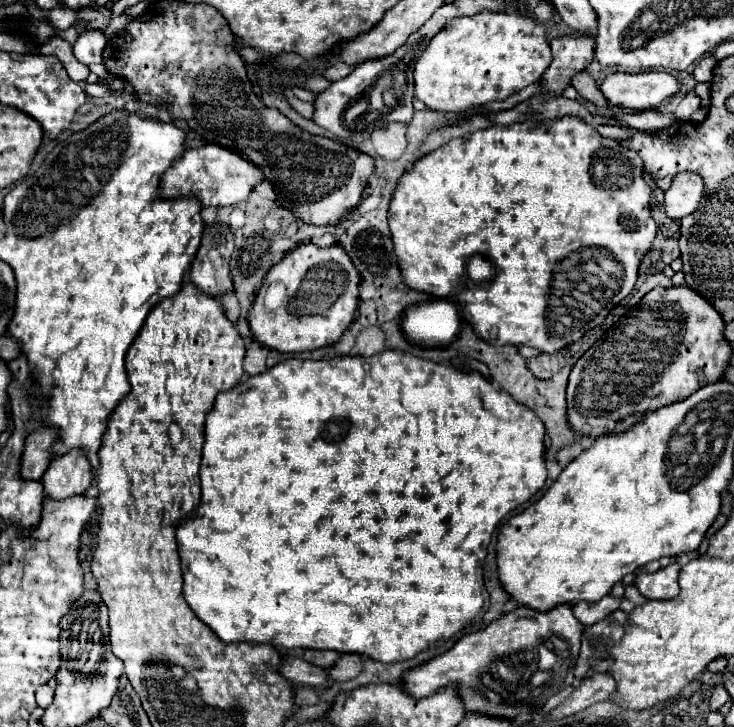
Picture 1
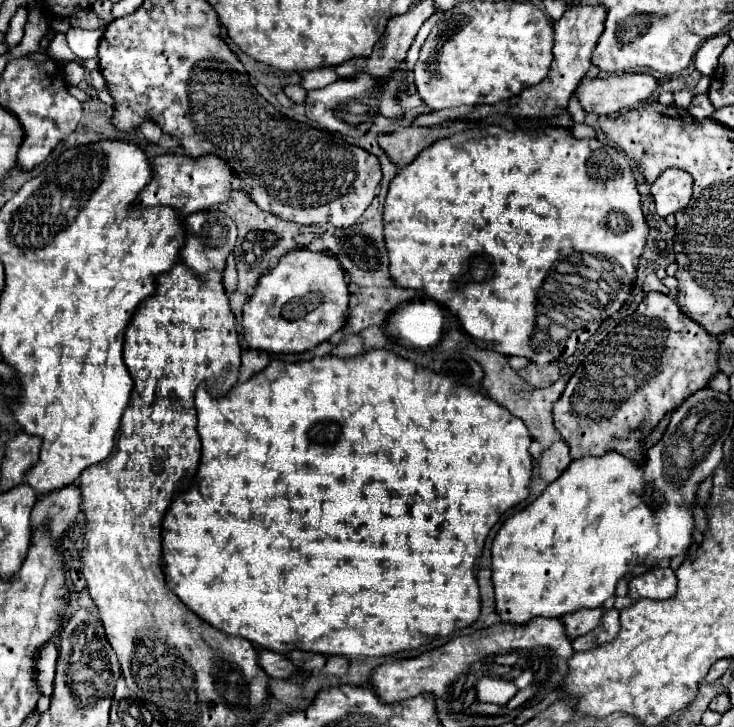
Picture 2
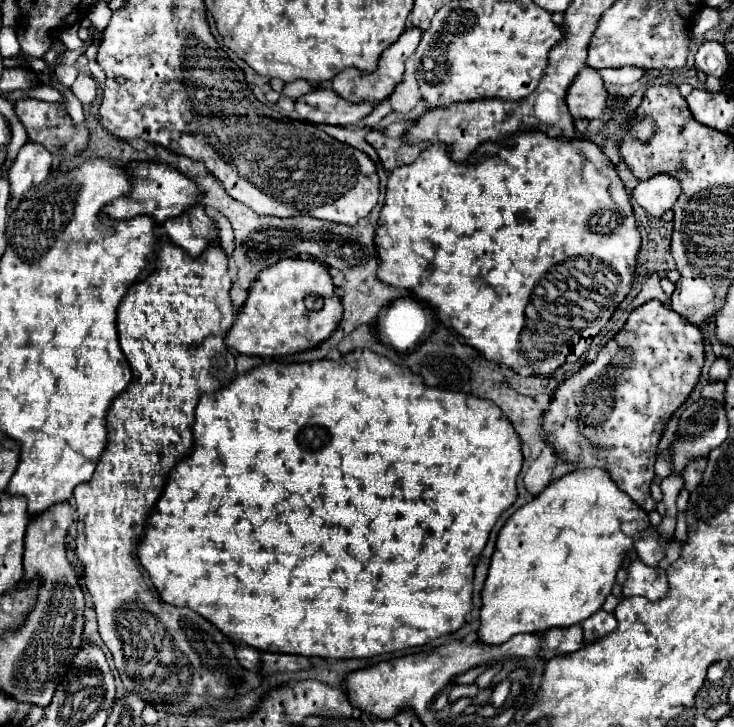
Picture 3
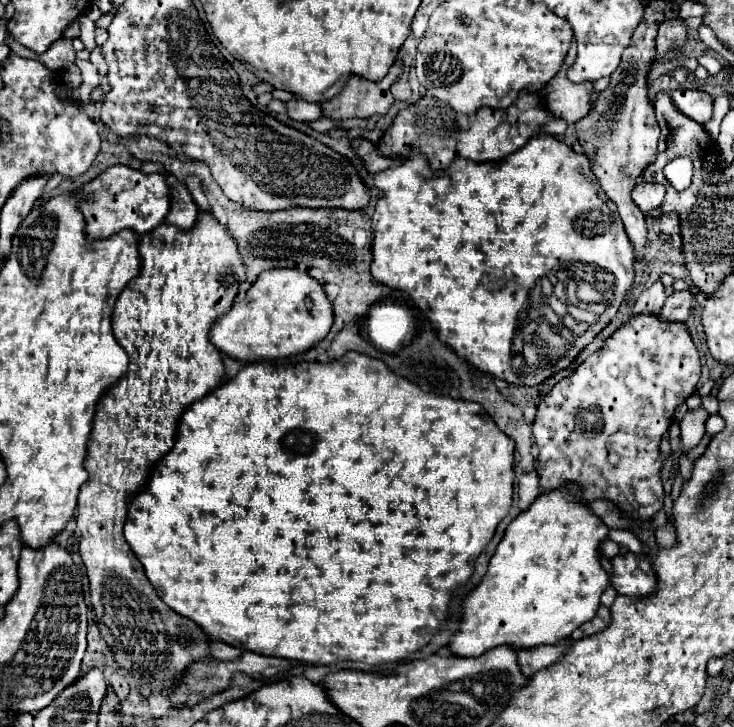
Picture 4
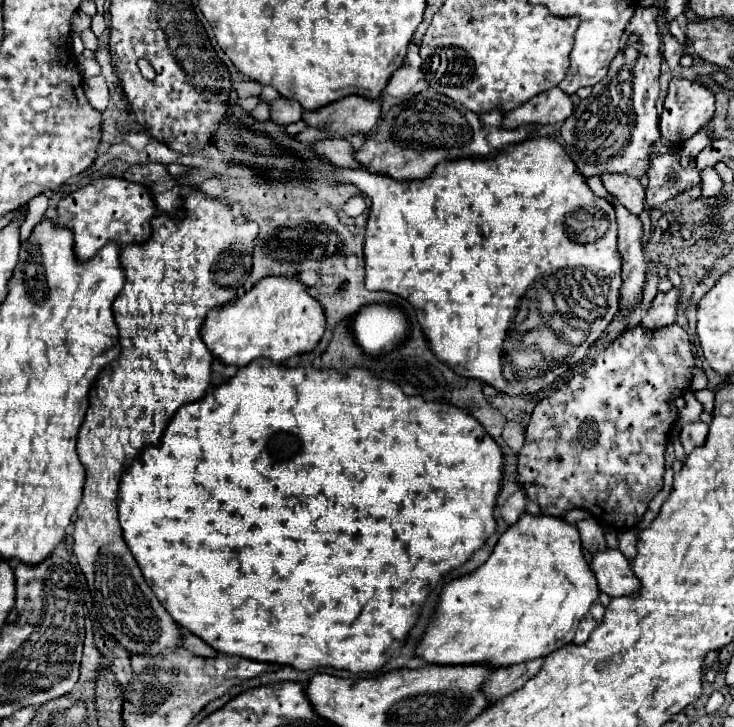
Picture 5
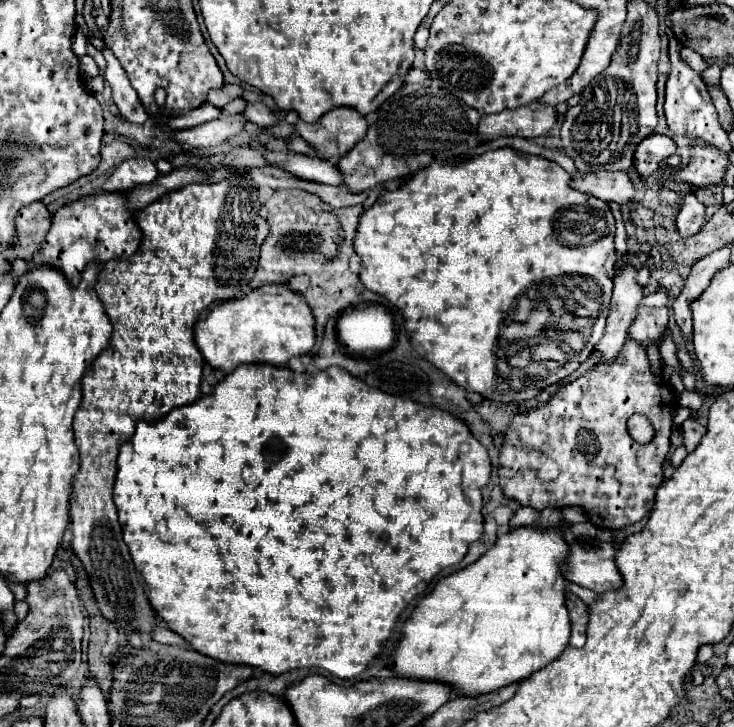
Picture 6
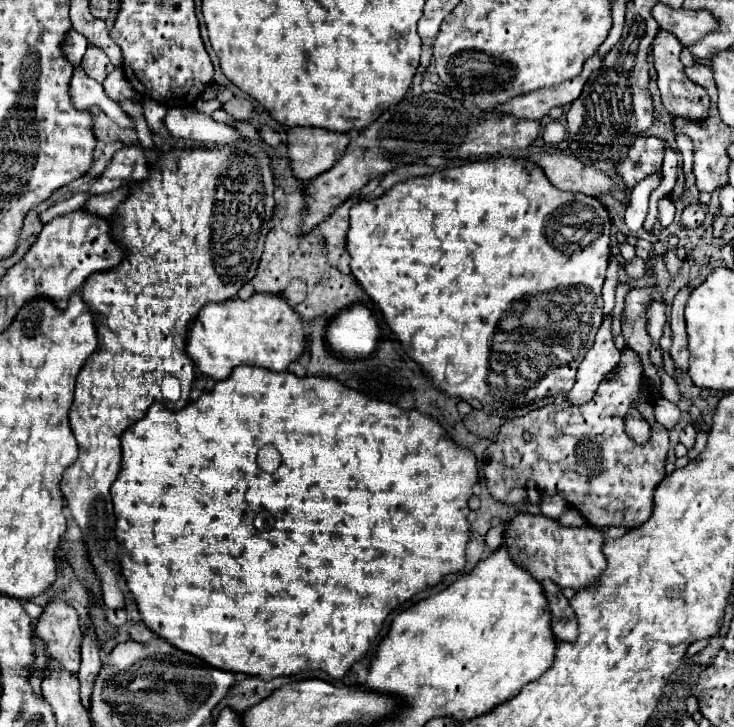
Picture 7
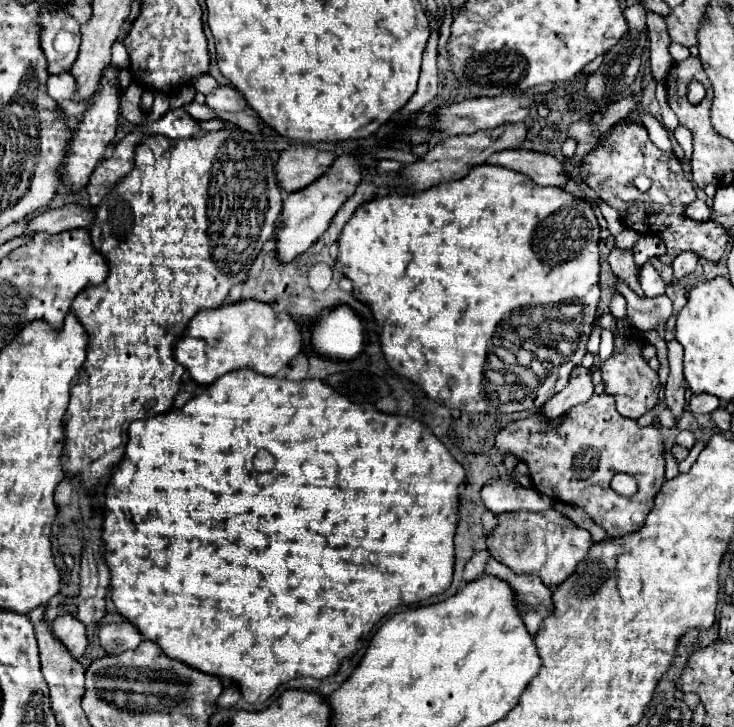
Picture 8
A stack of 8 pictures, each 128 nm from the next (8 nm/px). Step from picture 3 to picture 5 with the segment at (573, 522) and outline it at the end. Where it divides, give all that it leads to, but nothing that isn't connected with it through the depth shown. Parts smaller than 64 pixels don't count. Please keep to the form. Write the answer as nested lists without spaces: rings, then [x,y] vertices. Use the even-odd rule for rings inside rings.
[[[524,514],[498,540],[490,558],[472,574],[448,582],[434,608],[432,622],[426,626],[414,654],[426,664],[460,666],[460,664],[490,664],[492,668],[508,668],[522,664],[572,642],[576,626],[590,610],[600,590],[588,562],[582,556],[580,532],[576,526],[552,516]]]

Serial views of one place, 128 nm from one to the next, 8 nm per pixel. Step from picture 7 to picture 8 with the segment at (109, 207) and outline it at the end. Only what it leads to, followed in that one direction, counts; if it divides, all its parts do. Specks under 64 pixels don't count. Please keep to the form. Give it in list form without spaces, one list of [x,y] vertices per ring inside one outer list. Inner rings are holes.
[[[68,204],[64,208],[58,210],[48,210],[44,214],[38,214],[36,218],[26,222],[26,234],[38,234],[38,232],[46,232],[46,234],[60,234],[66,230],[74,230],[74,228],[86,228],[90,224],[90,220],[94,218],[94,210],[84,210],[76,204]]]

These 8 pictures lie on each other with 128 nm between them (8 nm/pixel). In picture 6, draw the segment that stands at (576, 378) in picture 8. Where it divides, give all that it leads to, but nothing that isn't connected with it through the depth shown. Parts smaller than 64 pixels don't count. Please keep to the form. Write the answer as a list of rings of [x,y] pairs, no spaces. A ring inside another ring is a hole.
[[[626,254],[626,262],[622,266],[622,272],[614,278],[614,292],[610,300],[610,312],[606,318],[606,332],[602,340],[594,346],[594,352],[598,356],[598,364],[612,362],[618,358],[622,344],[628,338],[628,328],[632,320],[636,318],[636,308],[640,298],[644,296],[642,288],[634,282],[636,270],[630,266],[632,256]]]

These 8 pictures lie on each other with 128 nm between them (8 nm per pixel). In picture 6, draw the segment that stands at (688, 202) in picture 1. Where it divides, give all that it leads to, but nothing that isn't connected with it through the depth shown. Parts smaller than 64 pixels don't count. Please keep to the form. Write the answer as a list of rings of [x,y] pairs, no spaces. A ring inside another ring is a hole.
[[[600,170],[600,172],[576,172],[570,180],[570,186],[578,192],[596,196],[604,202],[616,202],[616,204],[628,204],[634,196],[634,184],[624,172],[612,172],[612,170]]]

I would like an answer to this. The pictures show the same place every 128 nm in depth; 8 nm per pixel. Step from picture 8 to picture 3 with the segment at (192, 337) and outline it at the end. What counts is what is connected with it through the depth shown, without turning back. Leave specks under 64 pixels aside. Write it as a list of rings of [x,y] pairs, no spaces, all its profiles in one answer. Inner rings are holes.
[[[284,258],[272,268],[260,272],[260,276],[254,280],[242,310],[238,310],[232,328],[224,336],[224,344],[228,348],[234,348],[238,354],[260,358],[296,354],[324,342],[336,330],[340,318],[342,304],[334,292],[328,268],[324,268],[324,264],[316,260]],[[312,292],[320,292],[320,298],[324,302],[322,310],[318,312],[310,312],[304,306],[304,298]]]

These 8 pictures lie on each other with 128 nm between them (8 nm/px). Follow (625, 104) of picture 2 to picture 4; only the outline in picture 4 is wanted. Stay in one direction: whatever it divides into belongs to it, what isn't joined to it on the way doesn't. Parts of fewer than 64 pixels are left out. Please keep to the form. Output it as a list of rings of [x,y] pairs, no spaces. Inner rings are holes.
[[[573,39],[564,64],[556,78],[546,84],[546,88],[540,92],[544,98],[544,108],[552,112],[556,118],[562,118],[570,124],[576,120],[582,120],[588,114],[588,106],[592,106],[592,82],[588,84],[572,84],[566,74],[568,68],[574,64],[577,54],[577,44]]]

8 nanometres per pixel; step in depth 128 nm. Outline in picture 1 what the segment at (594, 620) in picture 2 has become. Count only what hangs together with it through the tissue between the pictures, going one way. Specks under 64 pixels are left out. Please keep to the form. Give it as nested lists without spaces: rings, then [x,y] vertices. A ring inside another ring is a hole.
[[[606,596],[604,600],[596,602],[596,604],[588,604],[588,602],[574,604],[572,610],[574,610],[574,616],[578,618],[578,622],[580,622],[584,628],[588,628],[588,626],[600,622],[602,618],[606,618],[610,612],[618,610],[622,600],[624,600],[624,598],[612,598],[612,596]]]

